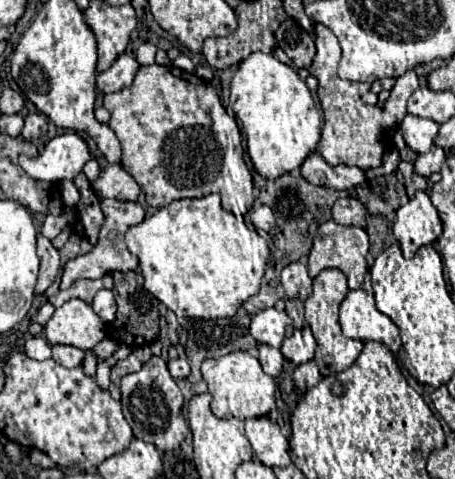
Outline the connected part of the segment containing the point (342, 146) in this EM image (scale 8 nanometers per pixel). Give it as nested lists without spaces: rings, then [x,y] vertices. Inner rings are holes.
[[[316,24],[314,44],[316,44],[316,56],[308,70],[318,80],[318,98],[322,102],[322,110],[324,110],[324,130],[322,130],[318,152],[332,166],[346,164],[346,166],[358,166],[362,170],[380,166],[382,152],[388,146],[388,138],[396,132],[398,124],[406,116],[408,98],[418,88],[416,72],[408,70],[406,74],[396,78],[390,98],[385,102],[385,109],[368,106],[360,98],[360,82],[340,80],[336,76],[340,54],[342,54],[336,36],[326,26]]]

